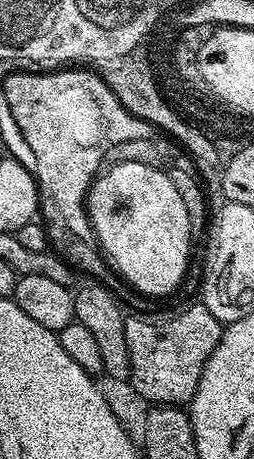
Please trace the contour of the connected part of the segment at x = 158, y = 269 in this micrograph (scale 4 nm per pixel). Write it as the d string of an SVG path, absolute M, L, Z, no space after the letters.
M136 161L107 166L86 192L86 214L90 216L90 226L94 228L107 260L119 276L125 282L127 279L140 294L170 295L181 285L192 246L190 222L188 209L184 209L184 201L165 170L140 165Z

